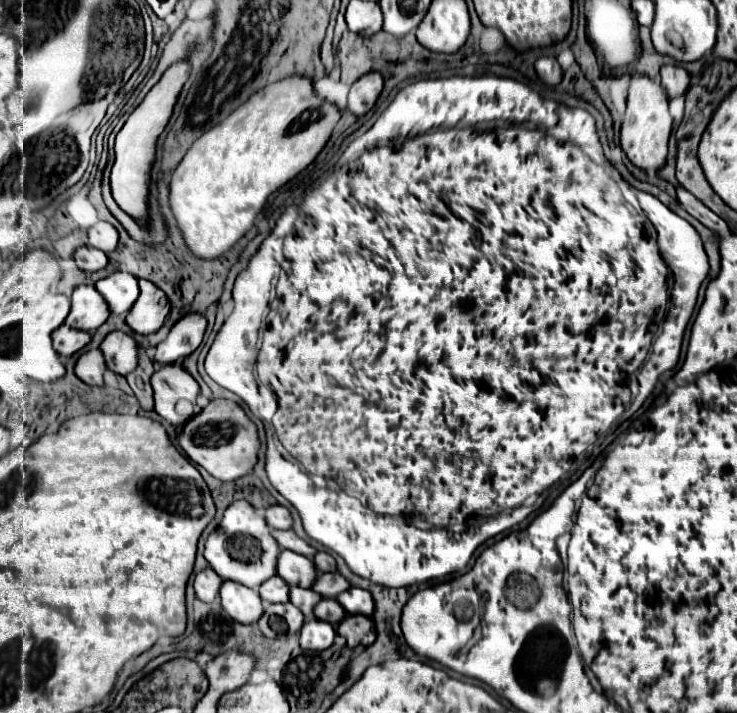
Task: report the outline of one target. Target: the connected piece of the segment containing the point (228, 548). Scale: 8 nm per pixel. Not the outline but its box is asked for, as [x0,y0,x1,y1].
[204,501,280,589]

